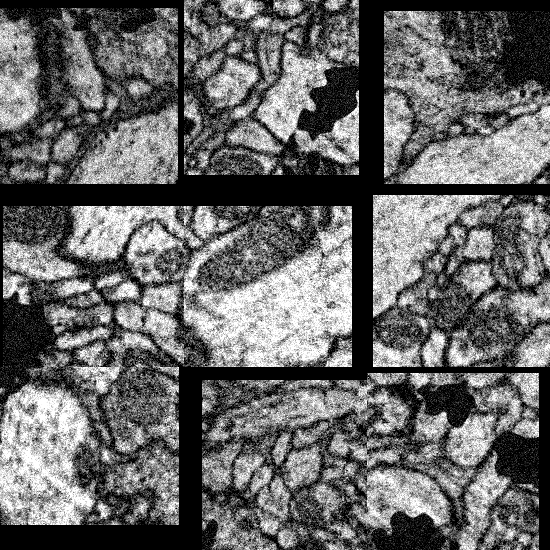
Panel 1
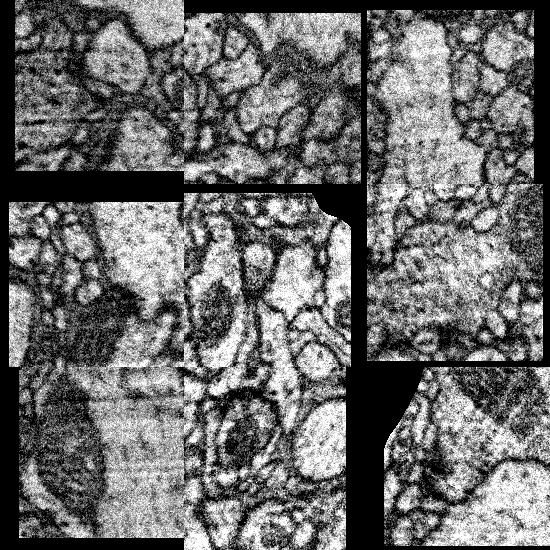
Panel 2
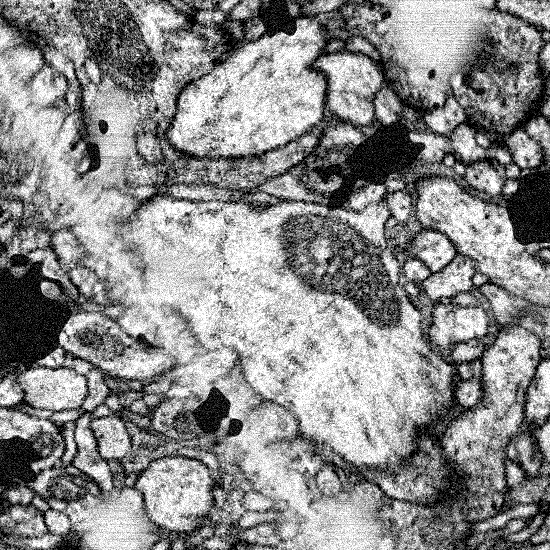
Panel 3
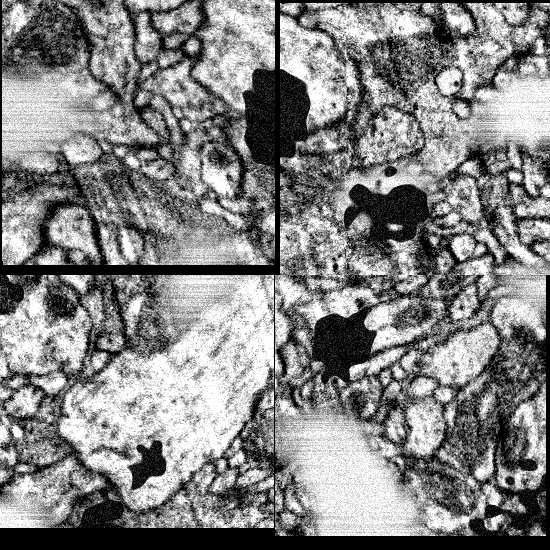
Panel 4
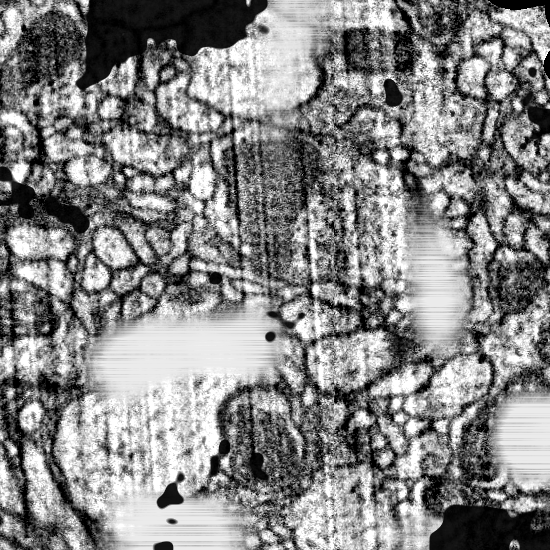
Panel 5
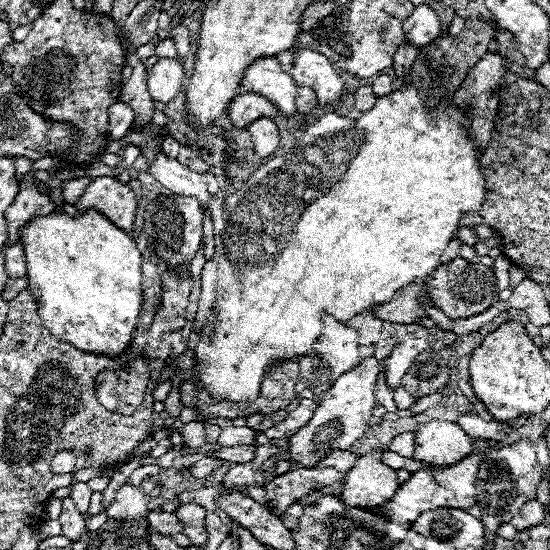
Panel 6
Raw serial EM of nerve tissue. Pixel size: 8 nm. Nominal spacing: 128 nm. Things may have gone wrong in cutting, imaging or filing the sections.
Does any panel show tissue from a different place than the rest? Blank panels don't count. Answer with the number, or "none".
none

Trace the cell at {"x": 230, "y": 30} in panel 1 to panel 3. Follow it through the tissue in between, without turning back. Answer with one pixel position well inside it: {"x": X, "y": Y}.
{"x": 499, "y": 52}

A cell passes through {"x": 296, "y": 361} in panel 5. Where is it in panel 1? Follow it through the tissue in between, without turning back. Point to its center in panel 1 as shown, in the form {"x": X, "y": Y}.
{"x": 303, "y": 466}

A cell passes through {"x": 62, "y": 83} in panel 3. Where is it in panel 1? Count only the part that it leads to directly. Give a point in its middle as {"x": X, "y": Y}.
{"x": 546, "y": 97}

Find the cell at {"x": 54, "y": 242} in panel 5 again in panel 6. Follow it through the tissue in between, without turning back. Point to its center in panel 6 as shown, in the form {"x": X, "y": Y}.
{"x": 263, "y": 76}

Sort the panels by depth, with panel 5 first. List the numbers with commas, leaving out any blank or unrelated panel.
5, 4, 6, 3, 2, 1

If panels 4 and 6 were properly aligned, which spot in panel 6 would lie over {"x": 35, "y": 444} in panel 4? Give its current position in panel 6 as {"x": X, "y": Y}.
{"x": 465, "y": 37}

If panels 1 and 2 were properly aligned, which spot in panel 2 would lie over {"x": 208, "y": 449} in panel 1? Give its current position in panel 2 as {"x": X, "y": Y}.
{"x": 380, "y": 232}

